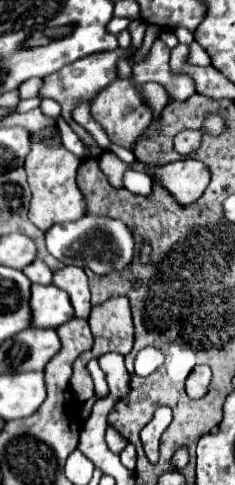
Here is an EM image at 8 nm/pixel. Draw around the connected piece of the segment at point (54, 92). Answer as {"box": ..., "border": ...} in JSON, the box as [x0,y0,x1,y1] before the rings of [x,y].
{"box":[40,27,158,157],"border":[[[150,27],[150,29],[146,31],[146,35],[144,35],[142,45],[136,47],[136,49],[134,49],[134,47],[128,47],[128,49],[118,47],[118,49],[114,49],[114,51],[104,51],[104,53],[98,53],[98,55],[88,55],[88,57],[78,59],[78,61],[72,63],[72,65],[62,67],[60,71],[56,71],[56,73],[52,73],[52,75],[48,75],[48,77],[44,79],[44,85],[42,85],[42,89],[40,89],[40,97],[56,99],[56,101],[62,105],[62,117],[78,135],[79,139],[90,148],[93,157],[99,157],[102,153],[102,149],[82,126],[73,121],[71,113],[74,111],[74,107],[76,107],[78,103],[90,101],[90,99],[96,97],[104,87],[108,87],[114,79],[118,79],[118,61],[120,61],[120,59],[126,59],[126,61],[130,61],[132,65],[134,65],[134,63],[140,63],[142,59],[146,59],[146,55],[150,53],[150,47],[152,47],[156,35],[158,35],[158,27]]]}

